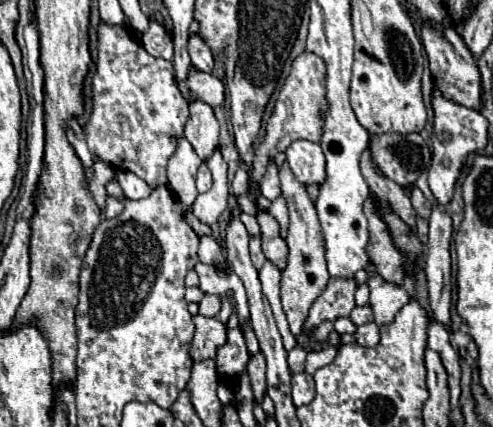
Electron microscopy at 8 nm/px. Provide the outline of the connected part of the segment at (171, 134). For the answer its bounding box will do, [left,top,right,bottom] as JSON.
[81,21,187,187]

